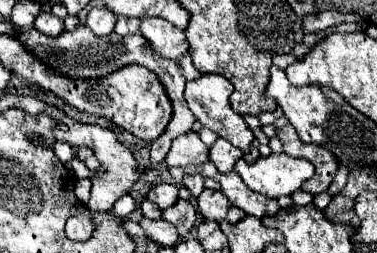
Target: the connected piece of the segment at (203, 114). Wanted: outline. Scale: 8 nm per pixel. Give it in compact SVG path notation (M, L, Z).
M202 75L200 79L194 79L194 81L188 81L186 83L186 101L188 101L188 107L192 111L192 115L204 125L208 127L210 131L214 131L218 137L230 141L234 147L238 147L242 153L248 153L250 151L250 145L254 141L254 135L252 131L248 129L248 125L244 123L244 119L232 111L230 107L230 93L234 91L232 83L228 79L224 79L222 75Z

